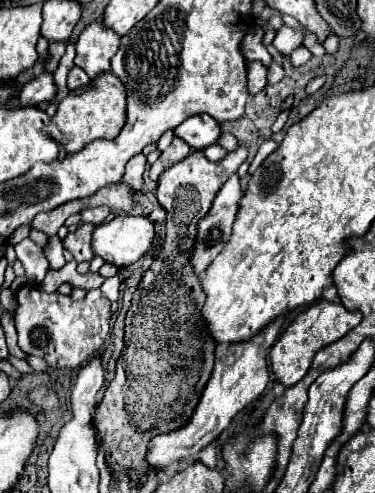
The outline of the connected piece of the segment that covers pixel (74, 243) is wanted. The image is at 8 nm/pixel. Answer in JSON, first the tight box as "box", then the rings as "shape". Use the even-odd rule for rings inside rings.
{"box":[63,224,95,262],"shape":[[[81,224],[75,232],[69,232],[67,238],[63,240],[65,250],[69,250],[77,262],[85,262],[93,258],[93,250],[91,250],[93,230],[95,224]]]}

